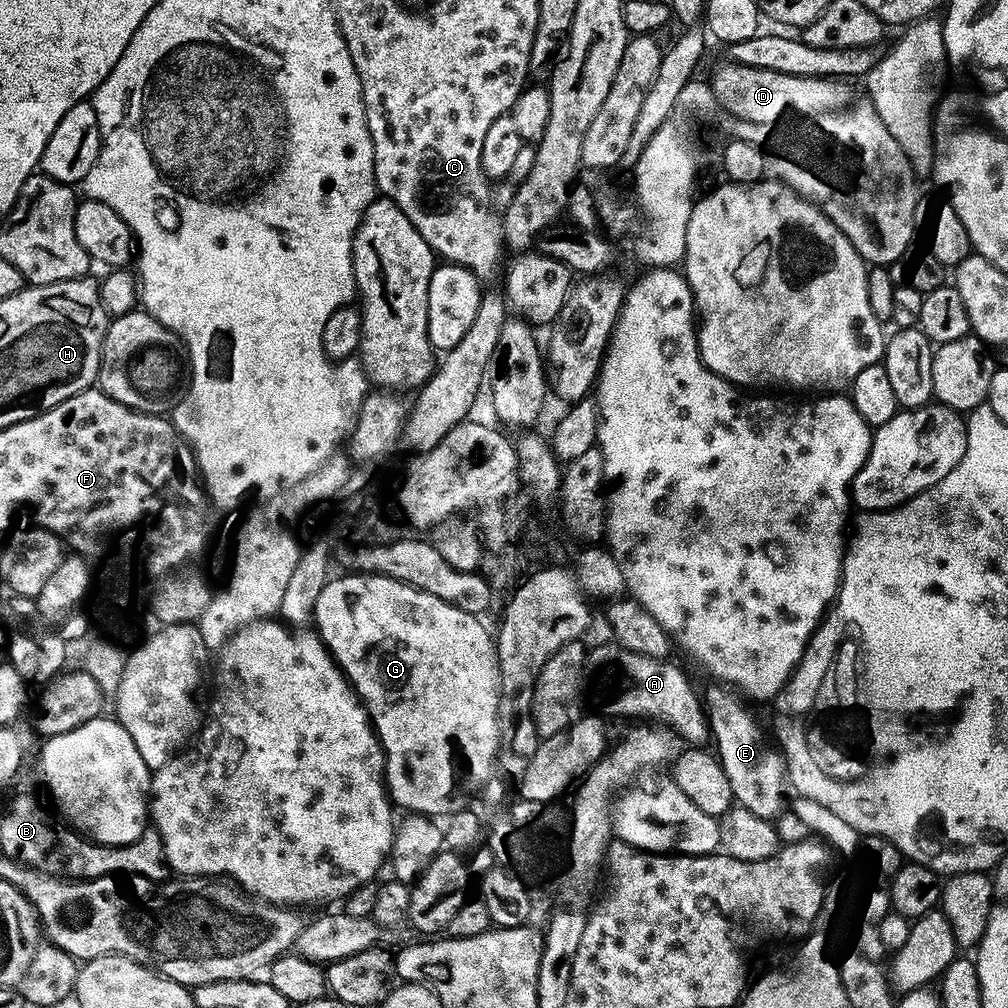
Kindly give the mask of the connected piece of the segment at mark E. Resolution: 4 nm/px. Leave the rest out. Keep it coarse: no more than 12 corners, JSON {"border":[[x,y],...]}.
{"border":[[704,690],[733,797],[774,820],[788,802],[783,753],[747,701]]}

